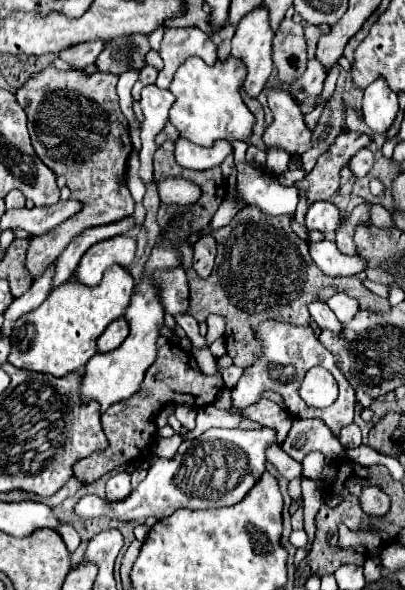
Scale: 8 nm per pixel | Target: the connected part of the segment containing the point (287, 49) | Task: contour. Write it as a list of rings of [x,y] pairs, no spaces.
[[[282,20],[272,42],[272,60],[278,68],[278,78],[284,86],[290,86],[294,78],[306,70],[306,42],[302,24],[294,20]]]

